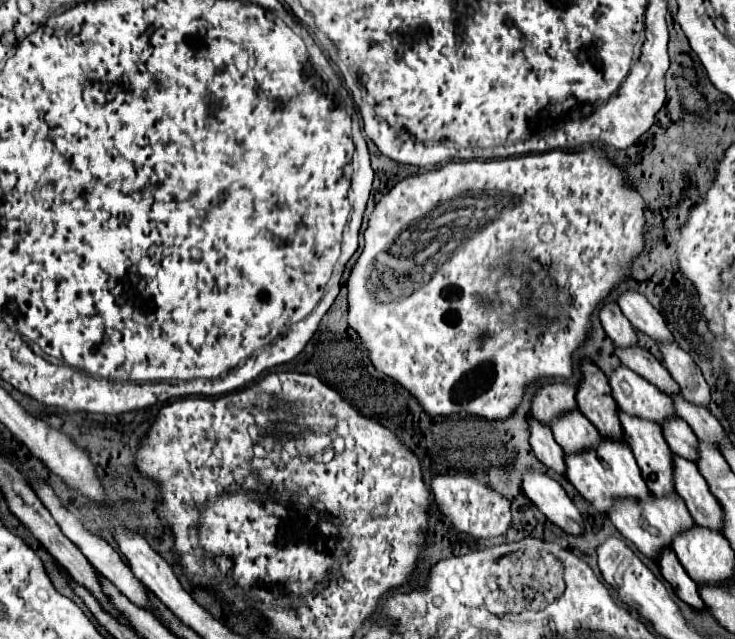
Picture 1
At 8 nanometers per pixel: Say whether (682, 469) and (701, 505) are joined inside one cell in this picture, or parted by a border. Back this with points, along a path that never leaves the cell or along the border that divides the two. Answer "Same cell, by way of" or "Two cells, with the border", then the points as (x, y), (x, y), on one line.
Same cell, by way of (692, 475)

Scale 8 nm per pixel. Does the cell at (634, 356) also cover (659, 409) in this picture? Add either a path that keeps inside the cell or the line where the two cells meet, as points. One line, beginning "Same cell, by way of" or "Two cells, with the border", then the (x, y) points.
Two cells, with the border (622, 365), (630, 368), (634, 373), (639, 374), (645, 380), (649, 380), (657, 388), (670, 395)

